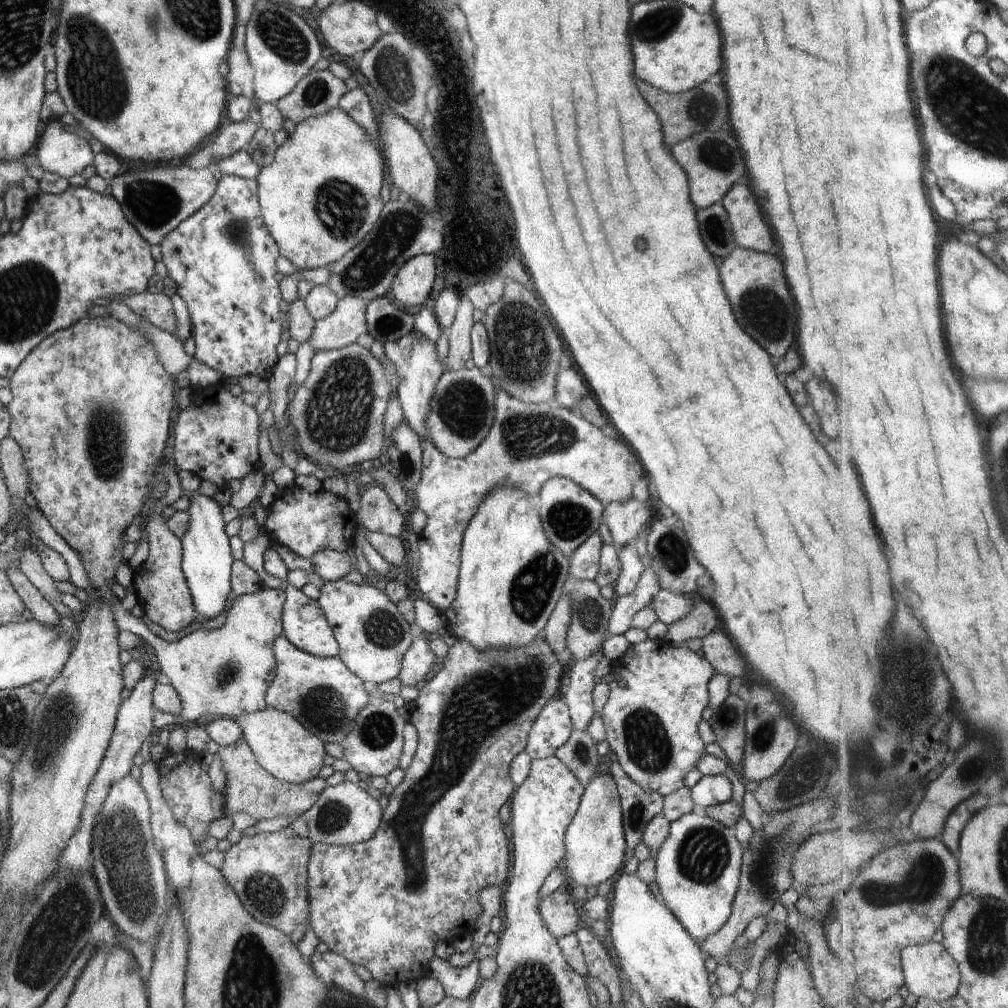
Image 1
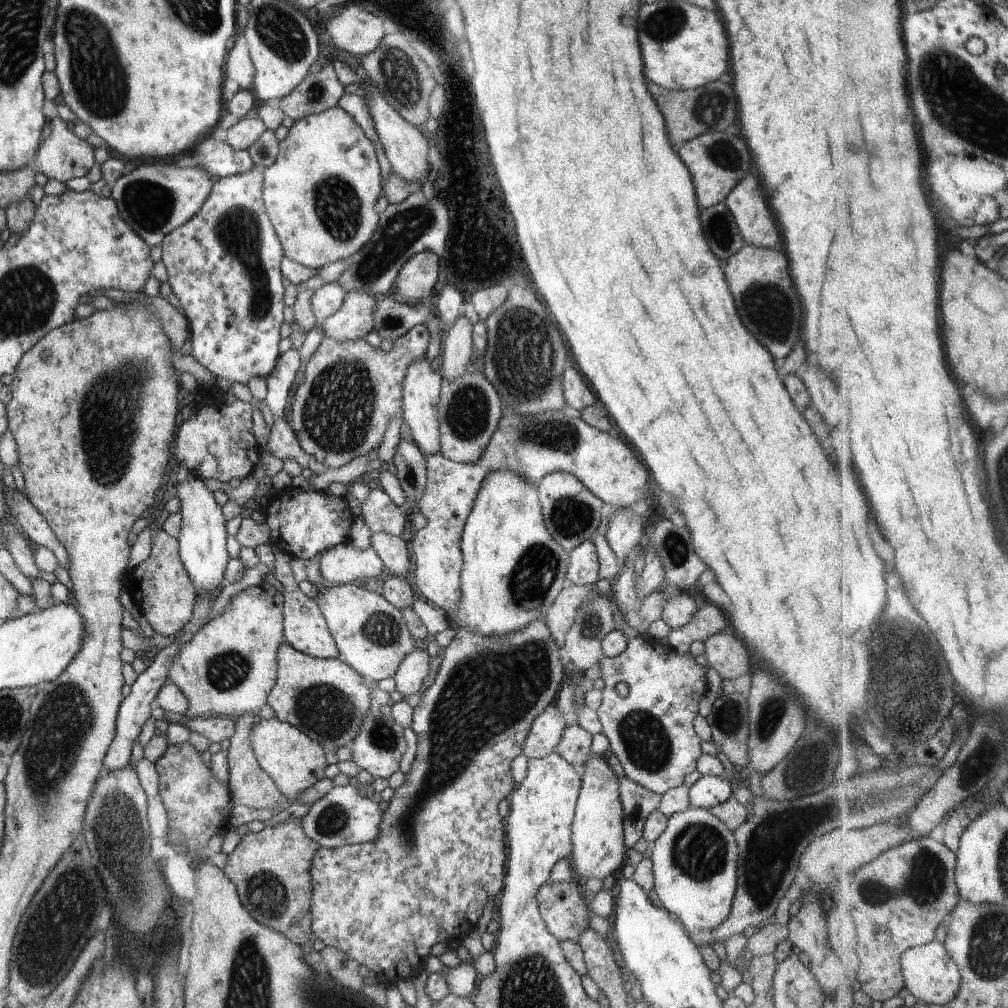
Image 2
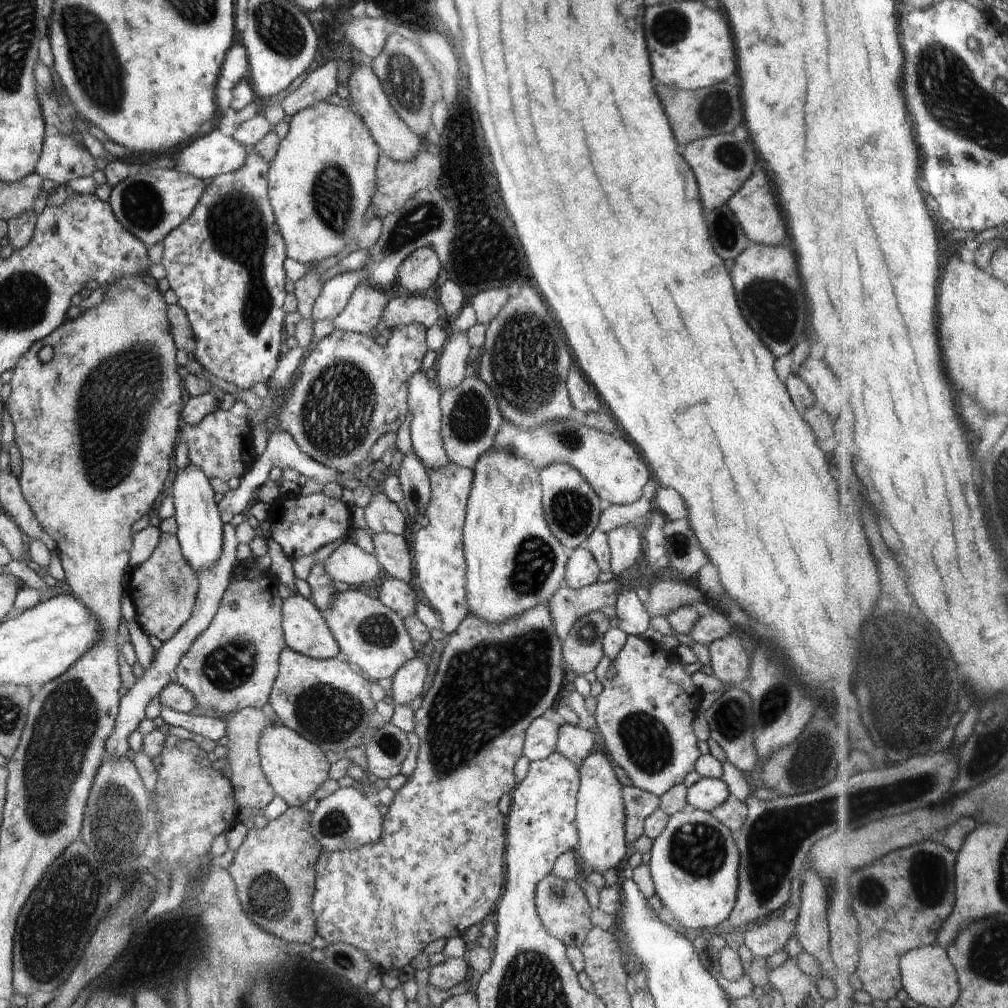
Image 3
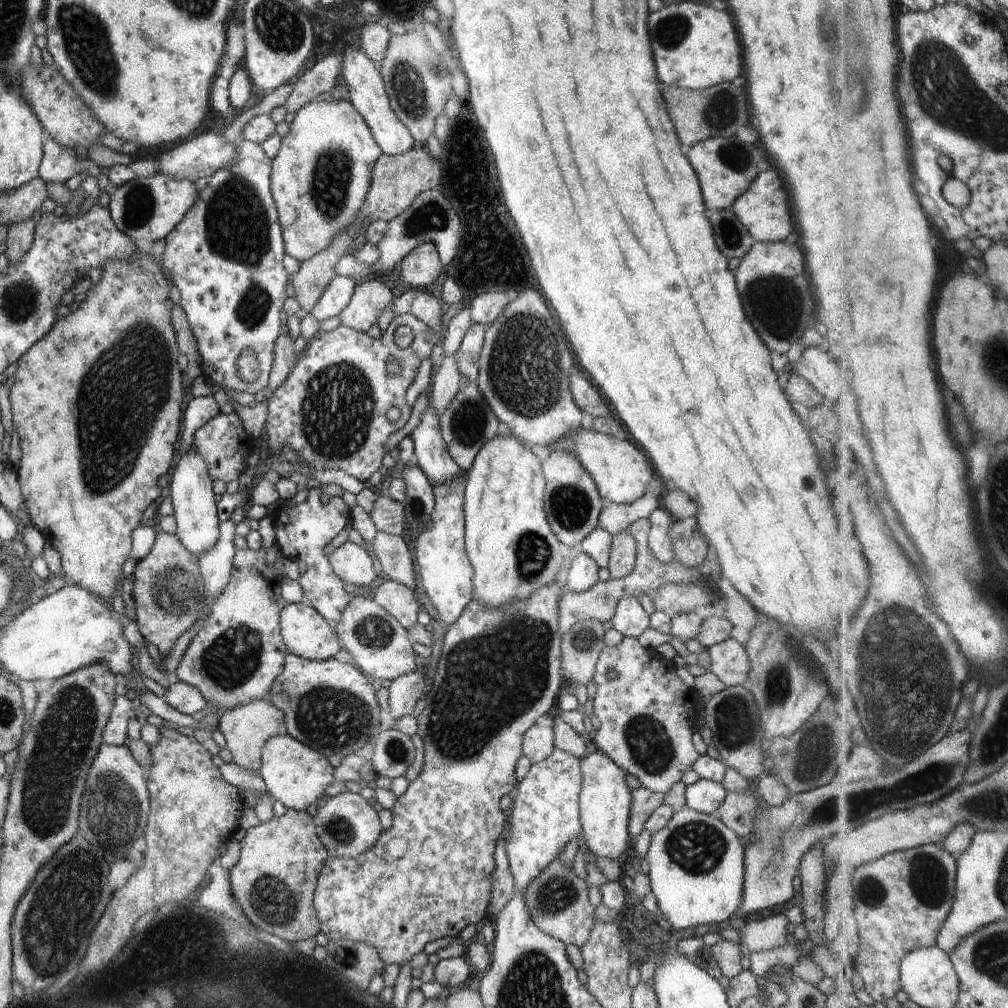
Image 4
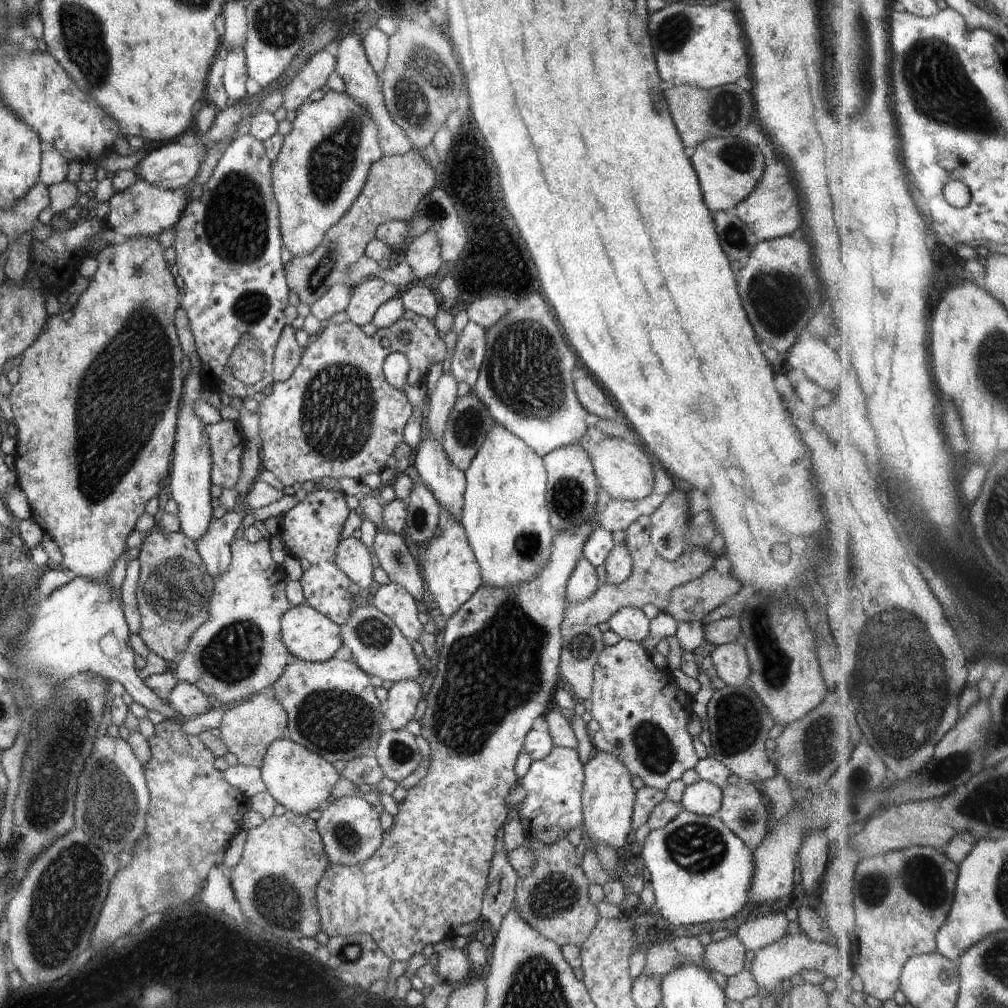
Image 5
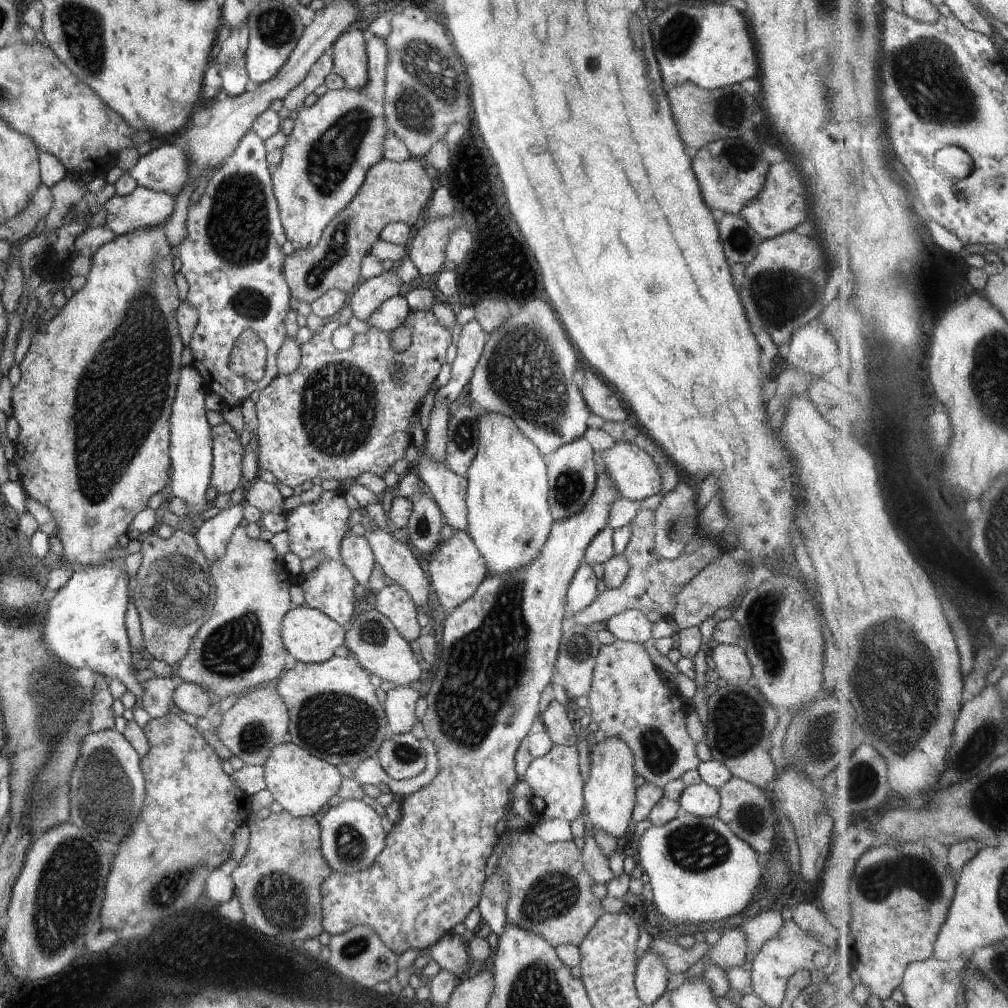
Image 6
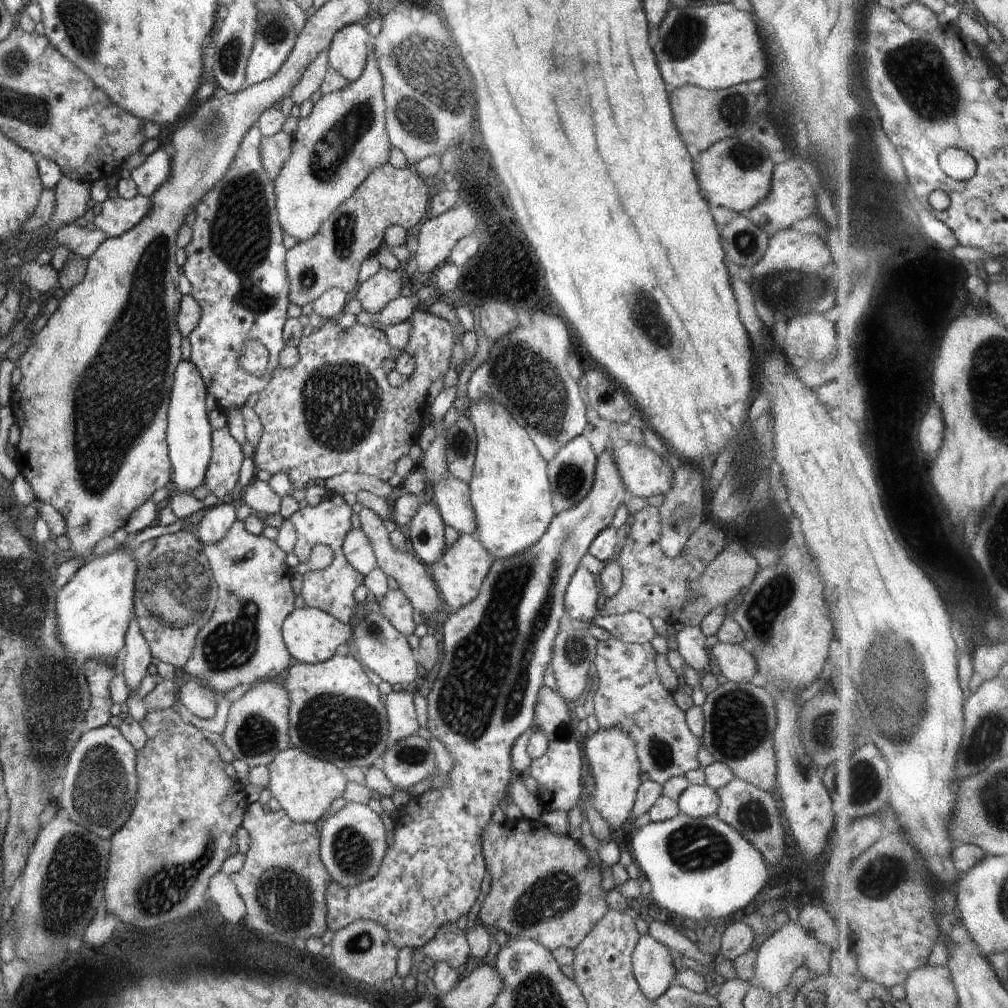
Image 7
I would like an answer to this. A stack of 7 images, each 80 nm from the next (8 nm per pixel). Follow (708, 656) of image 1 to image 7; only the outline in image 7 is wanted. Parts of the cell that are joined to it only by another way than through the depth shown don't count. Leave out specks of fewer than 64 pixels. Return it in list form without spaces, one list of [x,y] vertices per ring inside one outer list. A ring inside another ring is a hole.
[[[718,642],[709,651],[718,672],[729,681],[750,683],[754,674],[759,672],[753,654],[741,645]]]

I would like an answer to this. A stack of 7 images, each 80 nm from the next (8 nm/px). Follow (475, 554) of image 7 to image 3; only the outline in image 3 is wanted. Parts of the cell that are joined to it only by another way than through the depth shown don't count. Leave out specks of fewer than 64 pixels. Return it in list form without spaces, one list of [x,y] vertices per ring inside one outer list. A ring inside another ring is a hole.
[[[450,463],[429,473],[431,499],[426,509],[428,525],[421,527],[414,536],[414,558],[418,587],[428,598],[432,608],[443,622],[447,635],[456,632],[458,625],[469,615],[467,603],[467,564],[463,553],[463,523],[466,516],[467,496],[472,486],[473,472]]]

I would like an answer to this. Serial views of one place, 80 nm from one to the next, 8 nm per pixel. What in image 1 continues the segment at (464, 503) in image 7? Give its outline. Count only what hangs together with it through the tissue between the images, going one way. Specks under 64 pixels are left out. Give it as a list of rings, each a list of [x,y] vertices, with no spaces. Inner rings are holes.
[[[416,331],[402,336],[395,342],[386,342],[384,351],[388,362],[396,366],[396,376],[398,376],[398,399],[404,411],[404,419],[410,428],[420,436],[420,439],[428,439],[428,414],[430,414],[430,398],[434,396],[436,382],[444,374],[441,362],[438,360],[436,346],[424,336],[416,336]]]

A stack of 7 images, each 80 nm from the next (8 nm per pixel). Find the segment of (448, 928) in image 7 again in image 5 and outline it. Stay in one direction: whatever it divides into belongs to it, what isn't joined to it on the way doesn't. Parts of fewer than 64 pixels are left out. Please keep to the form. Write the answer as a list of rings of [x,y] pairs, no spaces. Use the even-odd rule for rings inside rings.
[[[444,941],[434,944],[435,952],[438,953],[438,974],[440,980],[448,983],[464,980],[464,976],[472,969],[472,962],[467,957],[464,949],[446,945]]]

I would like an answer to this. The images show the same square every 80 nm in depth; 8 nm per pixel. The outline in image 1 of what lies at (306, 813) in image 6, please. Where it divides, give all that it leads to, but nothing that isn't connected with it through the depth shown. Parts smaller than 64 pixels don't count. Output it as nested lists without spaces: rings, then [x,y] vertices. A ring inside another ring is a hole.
[[[264,709],[250,714],[242,714],[234,718],[234,722],[242,728],[246,744],[251,748],[258,764],[272,774],[274,778],[288,782],[288,784],[302,784],[318,777],[324,758],[327,754],[325,745],[320,738],[316,738],[308,728],[304,728],[294,716],[282,710]]]

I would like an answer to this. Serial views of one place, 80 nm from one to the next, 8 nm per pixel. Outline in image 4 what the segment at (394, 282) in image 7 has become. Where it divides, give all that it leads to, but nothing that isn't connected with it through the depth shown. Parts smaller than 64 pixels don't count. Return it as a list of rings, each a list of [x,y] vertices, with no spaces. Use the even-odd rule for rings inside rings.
[[[377,275],[358,283],[350,304],[339,314],[341,323],[367,333],[377,323],[379,314],[393,304],[392,289]]]

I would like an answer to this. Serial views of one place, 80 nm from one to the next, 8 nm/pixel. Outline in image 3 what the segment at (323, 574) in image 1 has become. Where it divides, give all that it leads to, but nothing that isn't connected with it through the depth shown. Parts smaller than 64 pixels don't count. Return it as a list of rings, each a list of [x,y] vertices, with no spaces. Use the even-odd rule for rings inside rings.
[[[348,541],[336,548],[324,563],[330,578],[350,586],[372,584],[382,570],[375,555]]]

